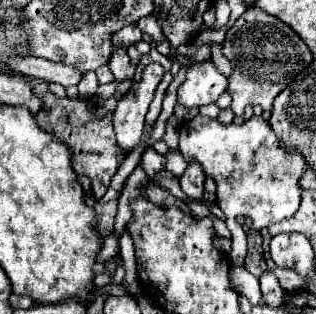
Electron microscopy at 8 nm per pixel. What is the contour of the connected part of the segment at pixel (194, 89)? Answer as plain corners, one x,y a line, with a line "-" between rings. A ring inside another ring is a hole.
213,59
199,61
189,67
185,83
179,87
177,101
185,107
201,107
215,103
217,97
227,89
227,77
215,67

